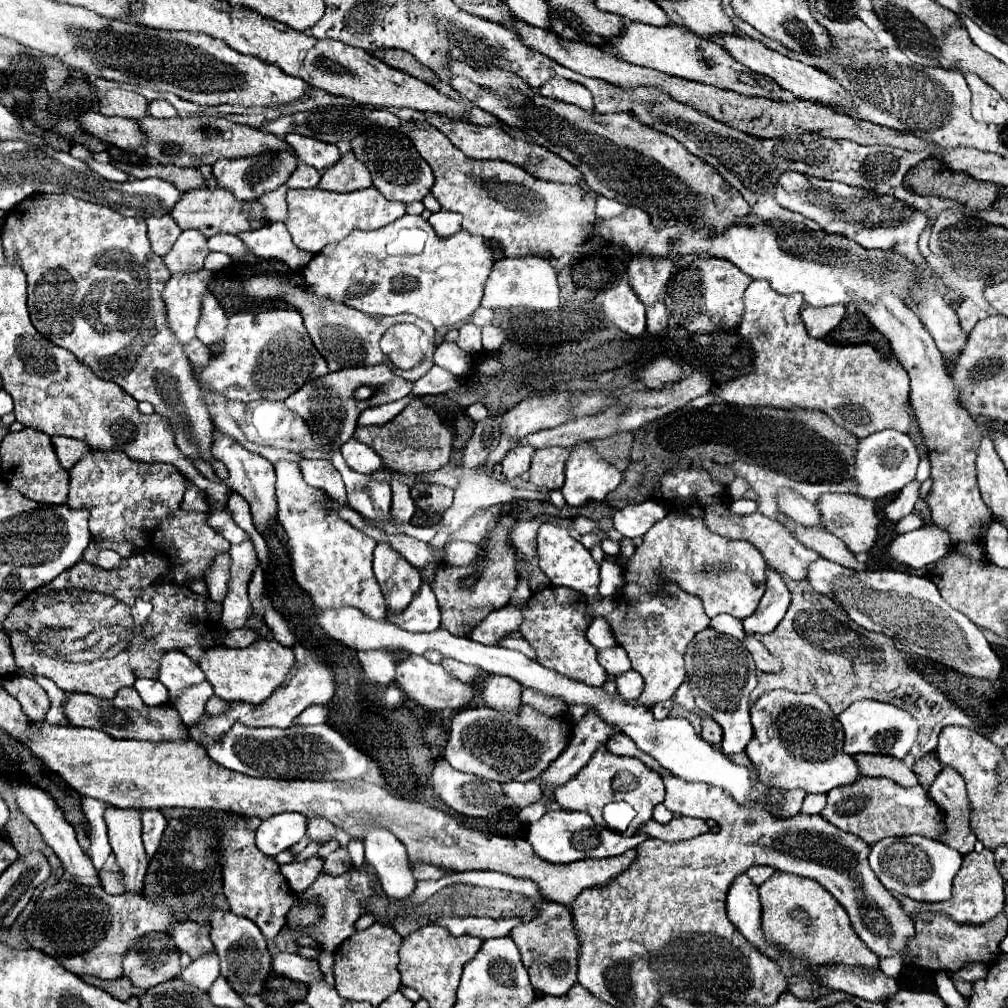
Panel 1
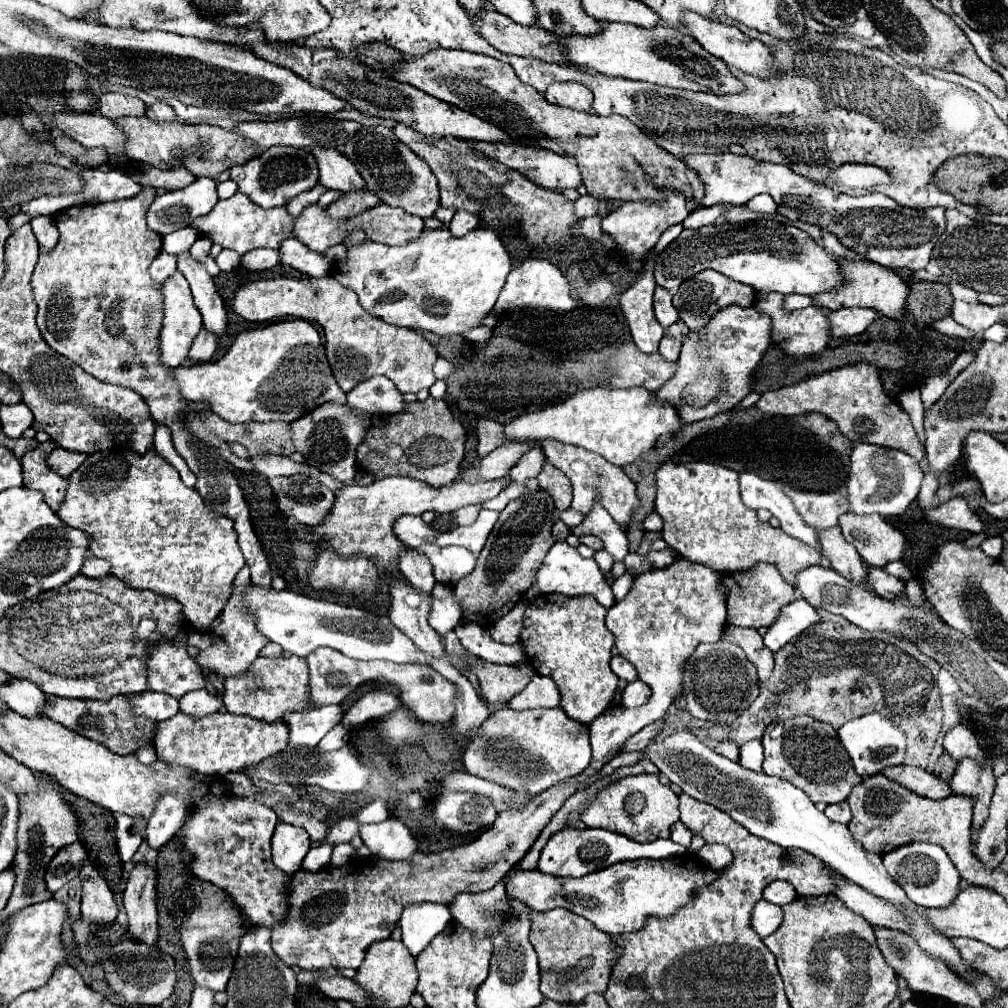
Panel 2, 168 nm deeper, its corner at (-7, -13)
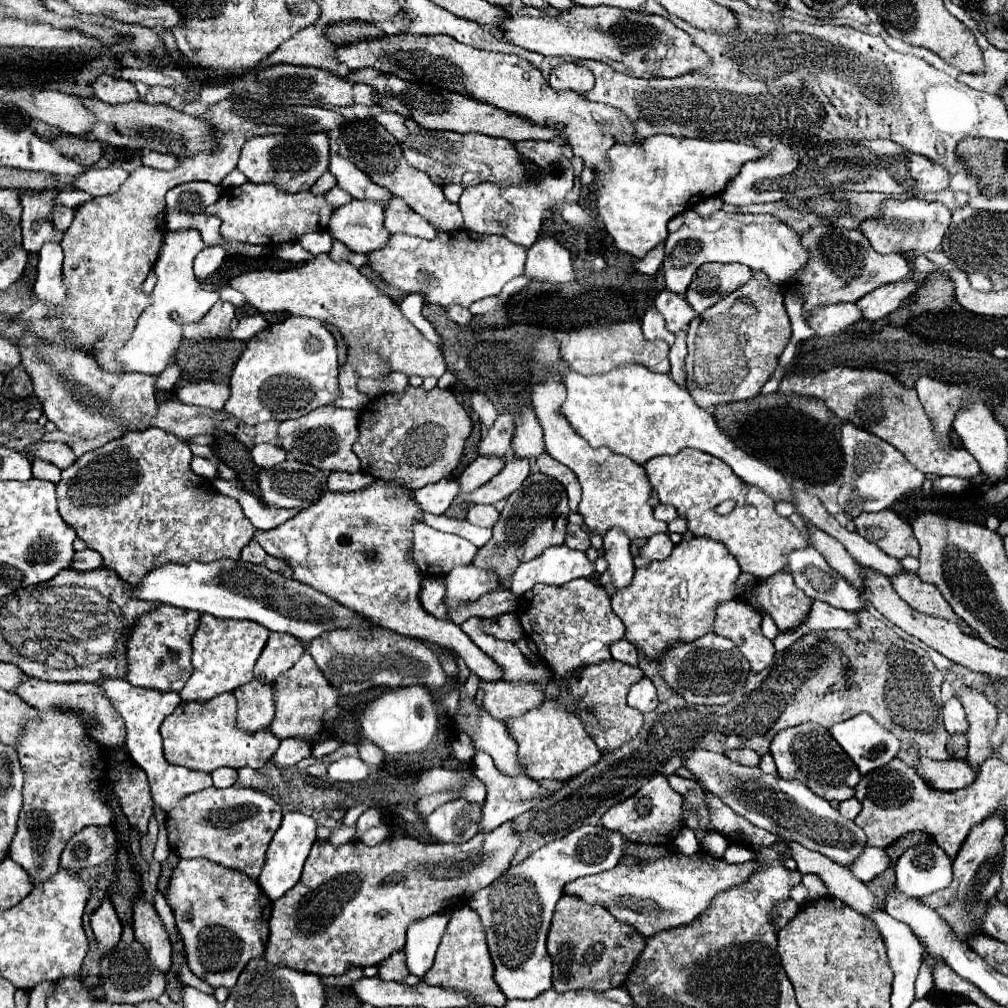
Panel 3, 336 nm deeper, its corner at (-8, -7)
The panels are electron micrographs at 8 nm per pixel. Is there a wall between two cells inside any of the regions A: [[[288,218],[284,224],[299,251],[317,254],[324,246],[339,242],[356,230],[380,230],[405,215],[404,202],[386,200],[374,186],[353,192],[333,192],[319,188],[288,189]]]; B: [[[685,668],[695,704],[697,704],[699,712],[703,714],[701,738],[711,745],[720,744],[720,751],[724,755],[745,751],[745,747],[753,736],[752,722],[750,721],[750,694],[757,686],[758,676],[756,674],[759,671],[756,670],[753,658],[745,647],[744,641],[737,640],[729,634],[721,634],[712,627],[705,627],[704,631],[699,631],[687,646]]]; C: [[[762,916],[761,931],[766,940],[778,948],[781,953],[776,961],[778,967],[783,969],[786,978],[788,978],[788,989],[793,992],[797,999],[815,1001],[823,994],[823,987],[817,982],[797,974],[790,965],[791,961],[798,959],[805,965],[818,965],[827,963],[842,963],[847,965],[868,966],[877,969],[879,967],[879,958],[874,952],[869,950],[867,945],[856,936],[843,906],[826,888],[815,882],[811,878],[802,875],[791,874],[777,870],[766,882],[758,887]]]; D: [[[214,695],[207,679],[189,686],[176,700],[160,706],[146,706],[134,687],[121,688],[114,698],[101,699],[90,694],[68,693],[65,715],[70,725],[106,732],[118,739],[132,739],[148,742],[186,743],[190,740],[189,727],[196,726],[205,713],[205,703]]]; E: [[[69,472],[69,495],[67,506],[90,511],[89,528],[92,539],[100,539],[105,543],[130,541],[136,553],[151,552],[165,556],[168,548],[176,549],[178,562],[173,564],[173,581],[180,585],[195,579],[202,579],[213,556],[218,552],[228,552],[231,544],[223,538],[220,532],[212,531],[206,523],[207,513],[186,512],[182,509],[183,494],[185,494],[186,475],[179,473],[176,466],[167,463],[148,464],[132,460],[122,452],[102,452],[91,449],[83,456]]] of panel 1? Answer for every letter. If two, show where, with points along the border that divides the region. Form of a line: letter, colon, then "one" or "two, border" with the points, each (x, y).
A: one
B: two, border (703, 716), (709, 716), (722, 730), (720, 743)
C: one
D: two, border (169, 701), (176, 709), (180, 719), (188, 727)
E: one

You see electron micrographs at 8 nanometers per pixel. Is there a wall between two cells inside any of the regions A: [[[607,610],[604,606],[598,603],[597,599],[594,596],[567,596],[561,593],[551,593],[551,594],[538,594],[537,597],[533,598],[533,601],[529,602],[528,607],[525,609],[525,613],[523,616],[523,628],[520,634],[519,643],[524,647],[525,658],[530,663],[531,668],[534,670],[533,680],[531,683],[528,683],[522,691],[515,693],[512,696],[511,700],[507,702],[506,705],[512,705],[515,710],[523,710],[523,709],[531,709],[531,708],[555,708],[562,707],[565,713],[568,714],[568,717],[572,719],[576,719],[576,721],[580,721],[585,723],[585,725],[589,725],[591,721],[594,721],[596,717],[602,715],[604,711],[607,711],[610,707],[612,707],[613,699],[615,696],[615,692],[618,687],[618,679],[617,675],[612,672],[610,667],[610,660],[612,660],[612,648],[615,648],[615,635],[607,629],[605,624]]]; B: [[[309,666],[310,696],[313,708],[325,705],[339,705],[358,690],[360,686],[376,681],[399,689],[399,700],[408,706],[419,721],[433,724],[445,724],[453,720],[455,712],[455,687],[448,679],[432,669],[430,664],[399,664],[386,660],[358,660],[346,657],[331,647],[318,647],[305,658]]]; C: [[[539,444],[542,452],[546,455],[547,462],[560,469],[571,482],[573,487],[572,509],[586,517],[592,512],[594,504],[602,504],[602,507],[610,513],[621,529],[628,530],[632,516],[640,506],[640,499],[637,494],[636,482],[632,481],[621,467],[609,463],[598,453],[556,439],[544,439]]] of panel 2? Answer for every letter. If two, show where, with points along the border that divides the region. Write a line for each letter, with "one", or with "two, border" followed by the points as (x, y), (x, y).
A: two, border (534, 674), (539, 673), (548, 676), (553, 681), (560, 695), (560, 705)
B: one
C: one

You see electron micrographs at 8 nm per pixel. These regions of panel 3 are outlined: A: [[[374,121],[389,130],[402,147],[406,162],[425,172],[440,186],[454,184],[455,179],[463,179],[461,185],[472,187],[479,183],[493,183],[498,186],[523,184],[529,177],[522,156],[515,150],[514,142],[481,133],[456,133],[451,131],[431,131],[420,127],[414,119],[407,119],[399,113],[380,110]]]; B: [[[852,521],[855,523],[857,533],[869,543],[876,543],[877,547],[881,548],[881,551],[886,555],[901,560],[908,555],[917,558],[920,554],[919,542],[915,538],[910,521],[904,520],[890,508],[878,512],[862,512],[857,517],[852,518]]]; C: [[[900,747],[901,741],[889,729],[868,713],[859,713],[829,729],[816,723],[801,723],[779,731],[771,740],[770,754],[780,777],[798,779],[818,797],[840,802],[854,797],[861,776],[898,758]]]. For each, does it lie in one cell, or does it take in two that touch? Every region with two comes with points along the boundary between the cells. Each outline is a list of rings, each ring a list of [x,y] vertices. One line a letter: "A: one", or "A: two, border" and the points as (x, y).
A: one
B: one
C: two, border (829, 729), (829, 734), (862, 775)

